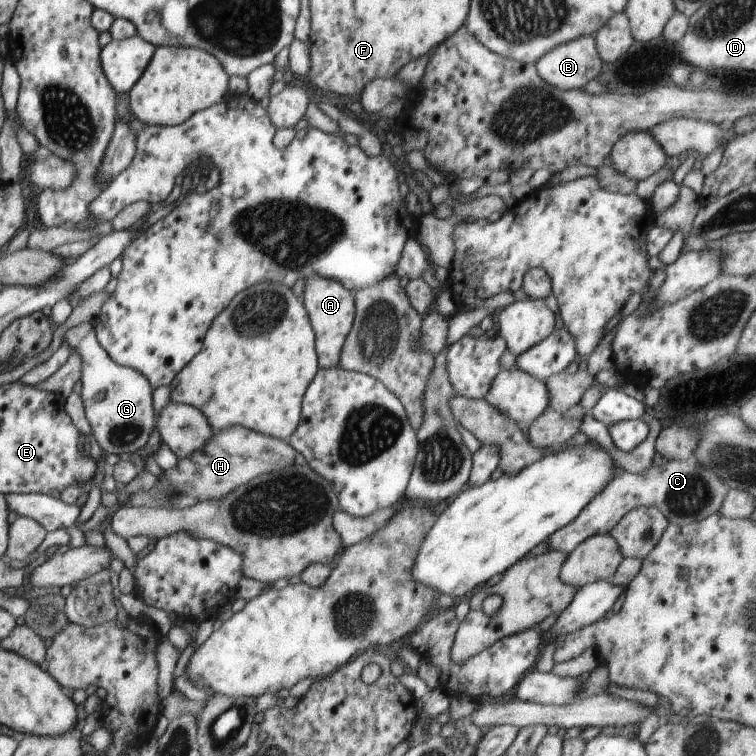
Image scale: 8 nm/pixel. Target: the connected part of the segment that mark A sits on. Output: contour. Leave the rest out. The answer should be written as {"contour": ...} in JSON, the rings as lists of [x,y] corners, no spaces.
{"contour":[[[312,276],[312,278],[306,279],[303,303],[315,332],[315,348],[320,369],[339,366],[342,346],[344,346],[355,317],[353,294],[353,292],[346,290],[342,283],[334,279],[322,278],[322,276]]]}

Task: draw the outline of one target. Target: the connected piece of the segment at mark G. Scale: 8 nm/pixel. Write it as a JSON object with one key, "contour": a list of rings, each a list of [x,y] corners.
{"contour":[[[82,323],[78,326],[72,327],[66,331],[63,336],[62,344],[70,346],[72,352],[76,350],[82,358],[82,372],[80,374],[80,381],[82,382],[82,397],[84,408],[86,411],[86,418],[90,423],[92,436],[96,438],[100,448],[107,454],[134,454],[138,450],[142,450],[148,440],[152,430],[157,428],[156,410],[154,410],[153,390],[150,382],[146,380],[144,374],[140,374],[134,368],[128,366],[120,366],[116,364],[112,358],[106,354],[102,348],[100,340],[97,338],[94,327],[90,323]]]}

